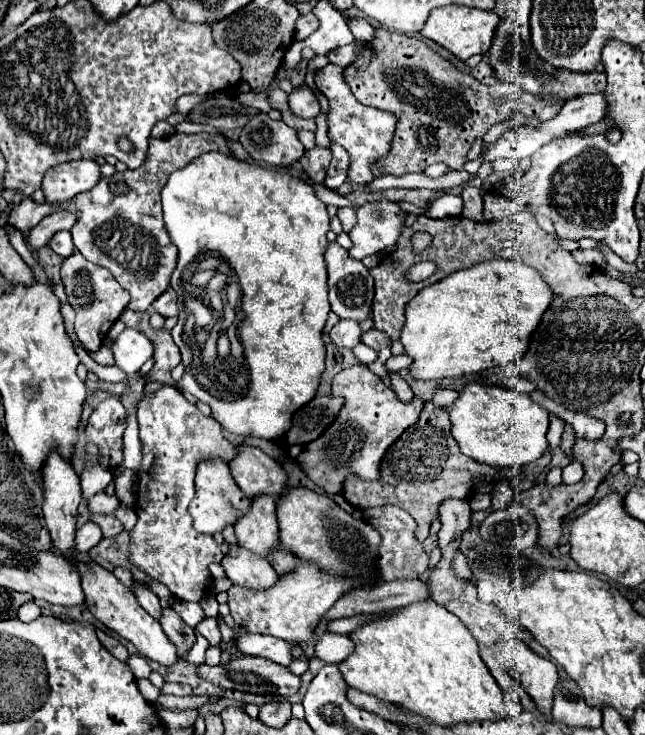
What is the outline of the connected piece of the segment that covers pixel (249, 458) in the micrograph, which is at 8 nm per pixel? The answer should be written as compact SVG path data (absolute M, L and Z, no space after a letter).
M248 444L238 446L238 454L230 462L230 472L238 488L248 496L264 492L278 498L286 484L286 474L280 464L260 448Z

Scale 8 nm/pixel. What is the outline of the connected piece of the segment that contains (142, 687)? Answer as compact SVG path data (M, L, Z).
M138 680L136 684L138 684L138 690L142 692L142 696L144 696L146 700L150 700L152 704L158 700L158 696L160 696L160 688L156 688L150 680Z

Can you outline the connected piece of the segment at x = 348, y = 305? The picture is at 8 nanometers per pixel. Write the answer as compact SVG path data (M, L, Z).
M332 242L324 254L326 258L326 266L328 266L328 288L330 288L330 306L332 312L340 318L340 320L356 320L356 322L364 322L370 318L372 314L372 300L374 300L374 278L370 276L368 268L350 258L348 252Z

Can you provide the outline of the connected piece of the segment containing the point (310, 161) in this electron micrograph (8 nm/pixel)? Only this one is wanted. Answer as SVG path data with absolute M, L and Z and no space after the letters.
M314 146L312 150L308 150L308 152L300 158L300 164L302 164L302 168L308 172L308 176L310 176L312 182L322 184L324 178L326 178L326 170L328 170L330 160L332 160L332 152L330 152L328 148Z

